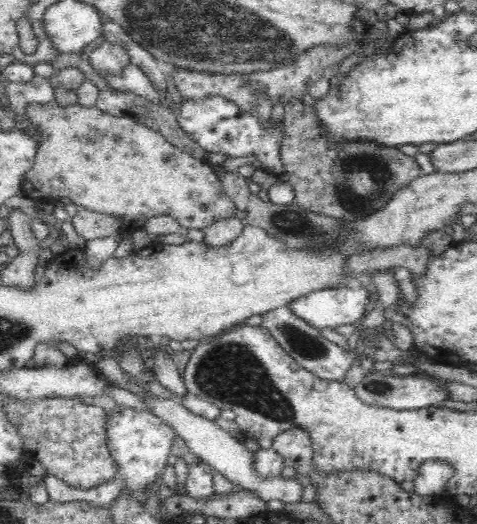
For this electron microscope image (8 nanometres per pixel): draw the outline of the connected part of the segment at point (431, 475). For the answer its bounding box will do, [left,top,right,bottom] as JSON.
[415,459,453,497]

